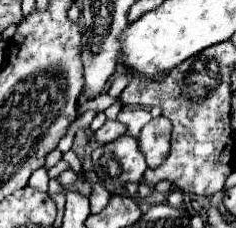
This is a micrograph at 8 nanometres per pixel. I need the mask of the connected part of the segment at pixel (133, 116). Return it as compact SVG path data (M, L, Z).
M136 108L136 110L120 110L118 120L120 120L122 124L126 124L126 126L128 126L128 134L136 138L138 132L152 120L152 116L150 116L150 110L140 110L140 108Z

